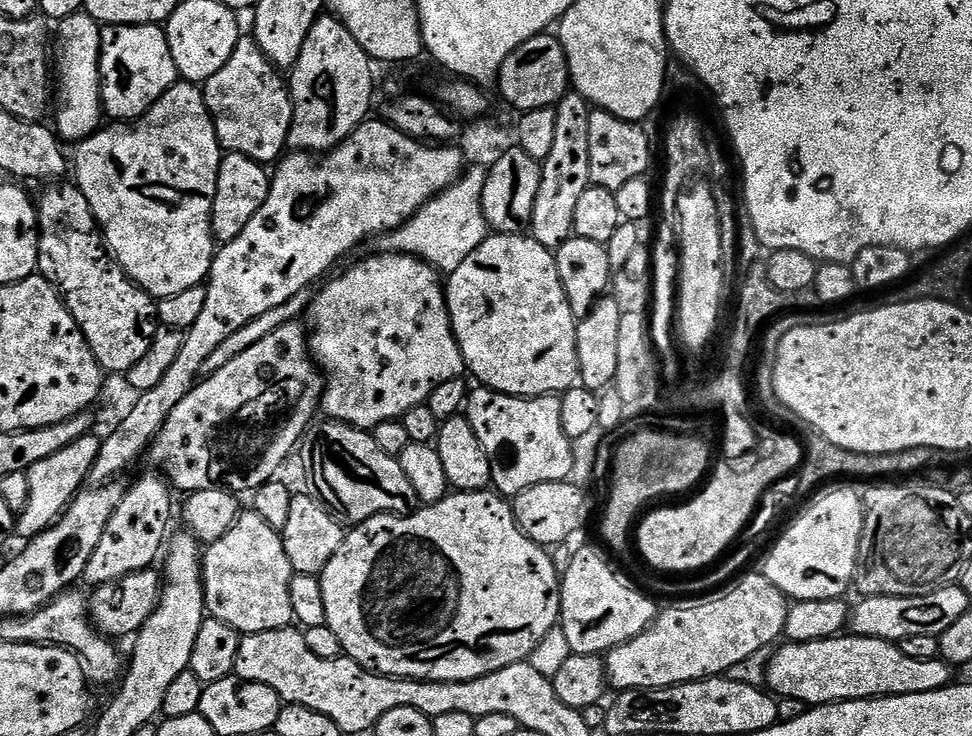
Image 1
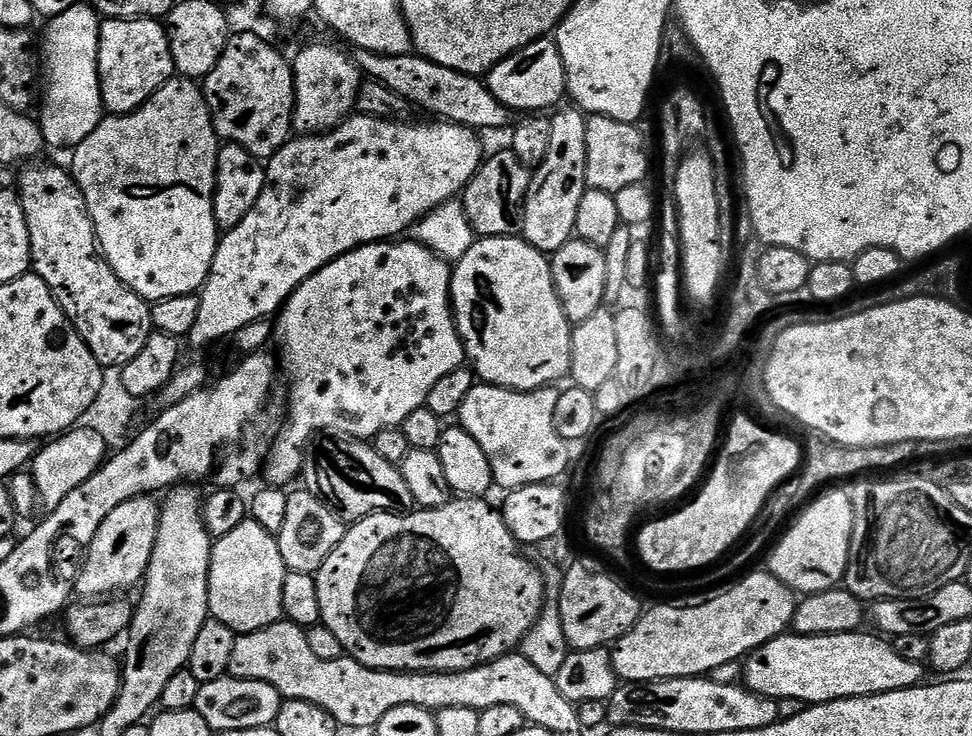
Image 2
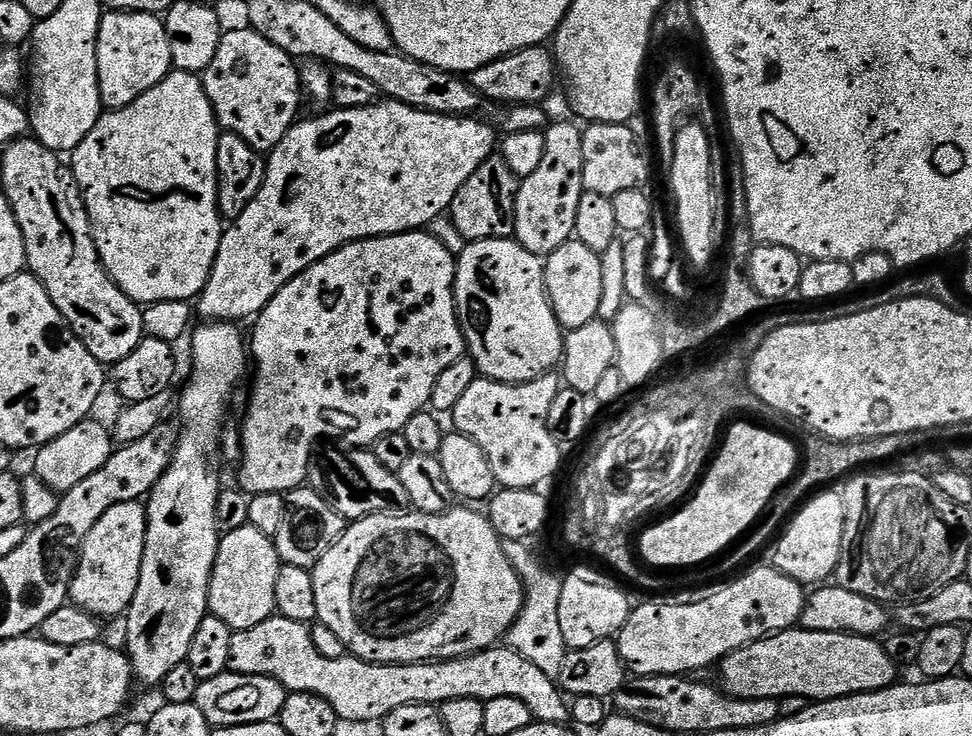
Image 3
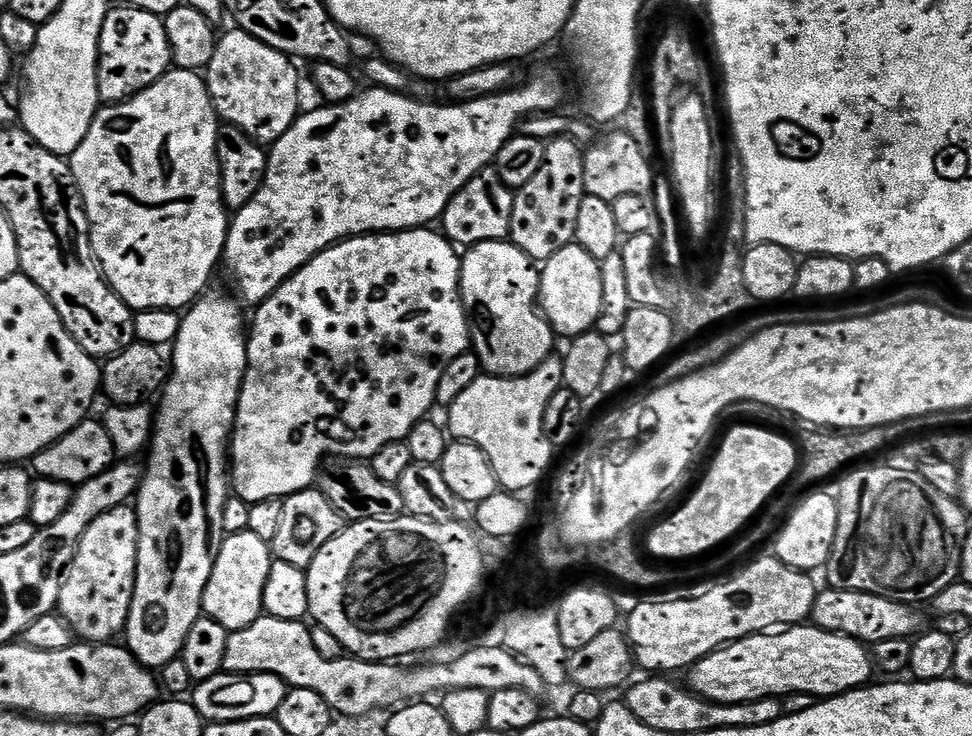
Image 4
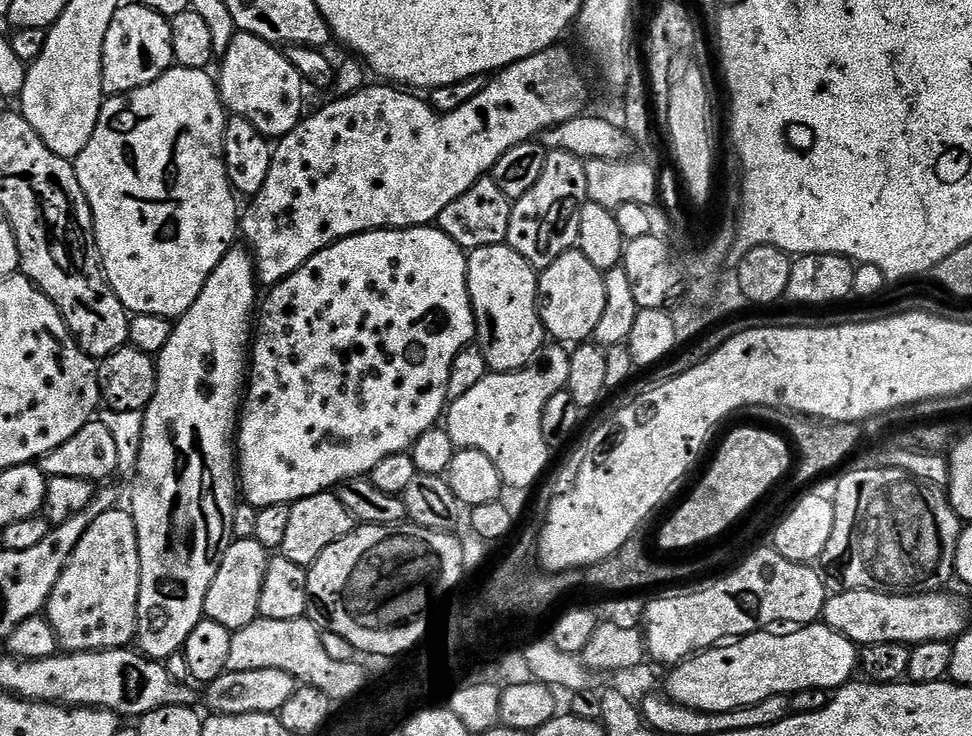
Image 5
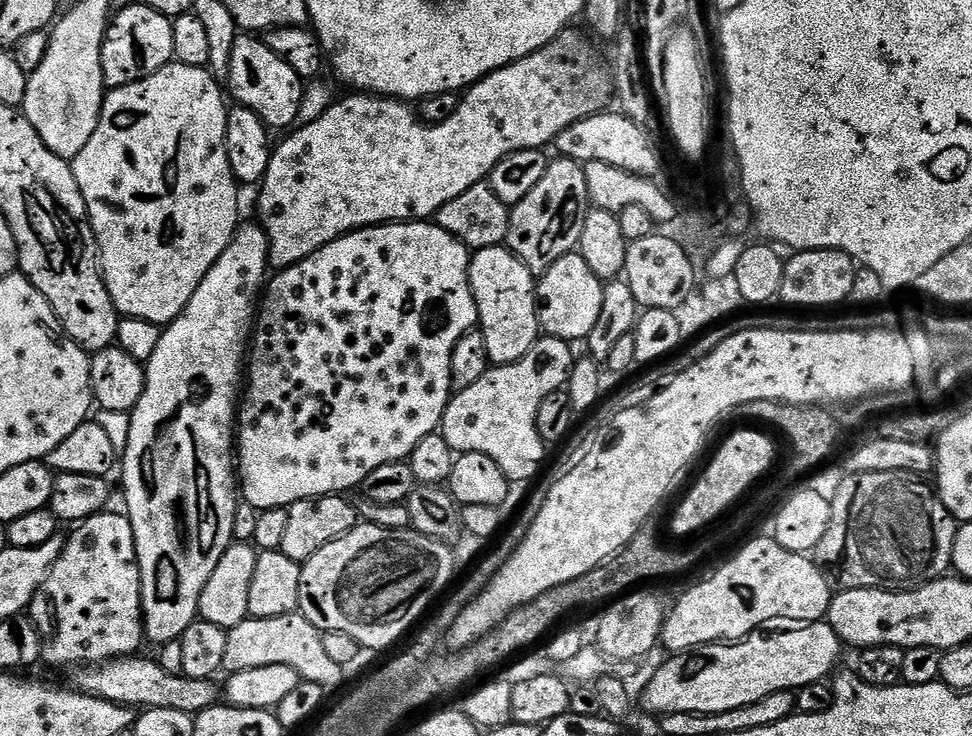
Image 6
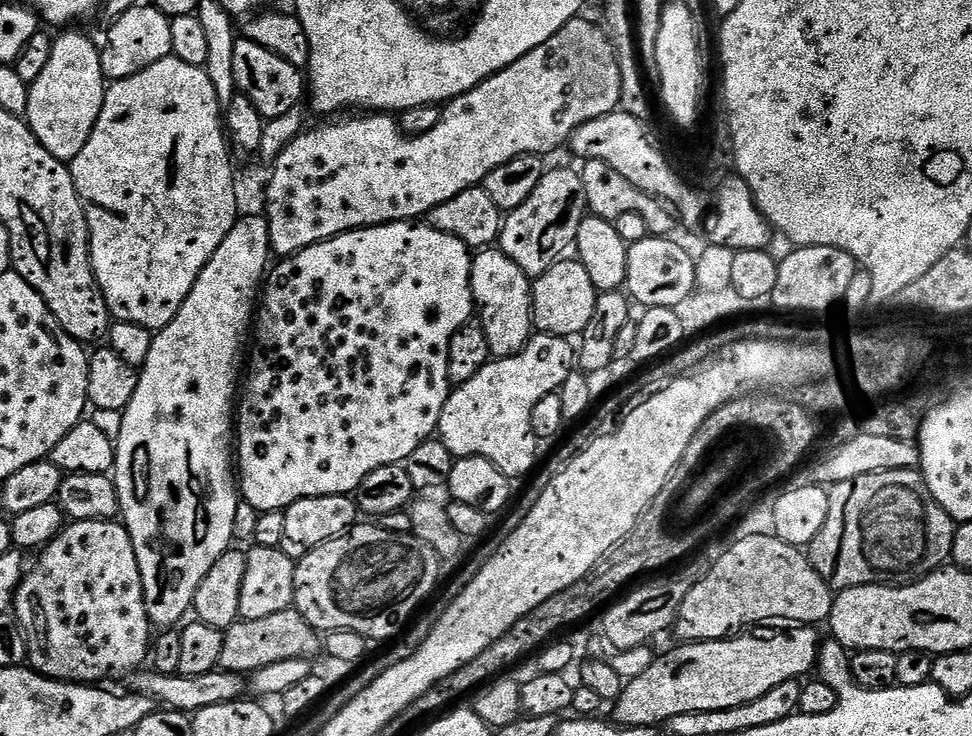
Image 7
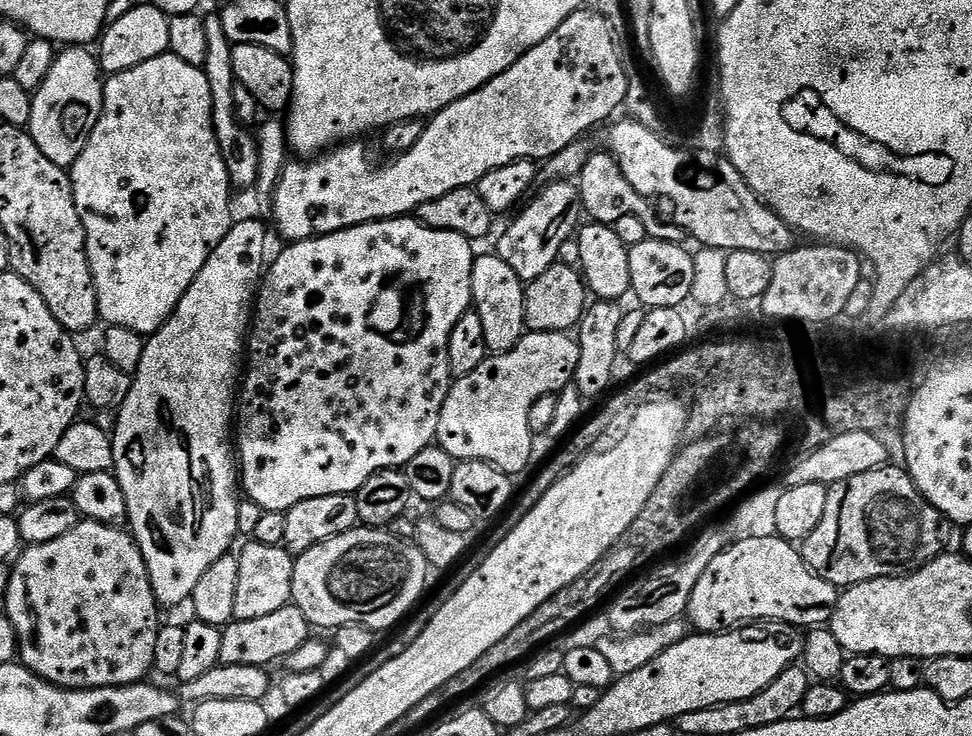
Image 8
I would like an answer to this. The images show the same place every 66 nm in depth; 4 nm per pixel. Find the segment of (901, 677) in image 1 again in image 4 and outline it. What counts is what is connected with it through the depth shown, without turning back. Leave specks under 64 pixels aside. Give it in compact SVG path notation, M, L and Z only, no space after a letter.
M788 626L771 634L747 636L716 648L692 665L687 676L691 691L704 700L712 700L715 704L745 704L767 696L787 698L794 692L817 698L840 698L845 692L865 687L873 679L874 665L869 649L861 641L839 636L836 632L823 632L815 626Z

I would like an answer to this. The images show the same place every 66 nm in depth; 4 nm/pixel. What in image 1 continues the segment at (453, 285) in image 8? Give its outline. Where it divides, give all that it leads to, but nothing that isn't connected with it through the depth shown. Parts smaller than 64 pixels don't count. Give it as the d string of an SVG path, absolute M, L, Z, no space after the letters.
M381 251L380 256L372 256L369 260L360 260L353 268L345 270L341 276L333 275L332 284L328 284L317 296L311 297L306 309L307 323L310 325L310 351L312 359L316 361L326 383L322 393L322 412L328 420L339 420L341 424L352 424L355 428L372 430L379 423L399 421L414 406L427 404L430 394L442 386L442 382L459 380L465 375L466 369L462 350L456 341L456 335L452 332L452 323L448 317L448 301L446 288L442 283L441 273L437 272L431 264L425 264L416 256L403 256L400 252Z

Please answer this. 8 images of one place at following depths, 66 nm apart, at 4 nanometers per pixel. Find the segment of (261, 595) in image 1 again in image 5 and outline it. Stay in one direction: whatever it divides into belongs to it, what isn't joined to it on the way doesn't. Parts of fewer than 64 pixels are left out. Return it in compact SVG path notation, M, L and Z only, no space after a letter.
M233 539L223 549L214 582L210 582L210 590L204 599L205 617L214 622L222 622L222 626L233 630L250 626L250 622L257 620L260 616L262 582L269 559L269 549L261 546L256 539Z

